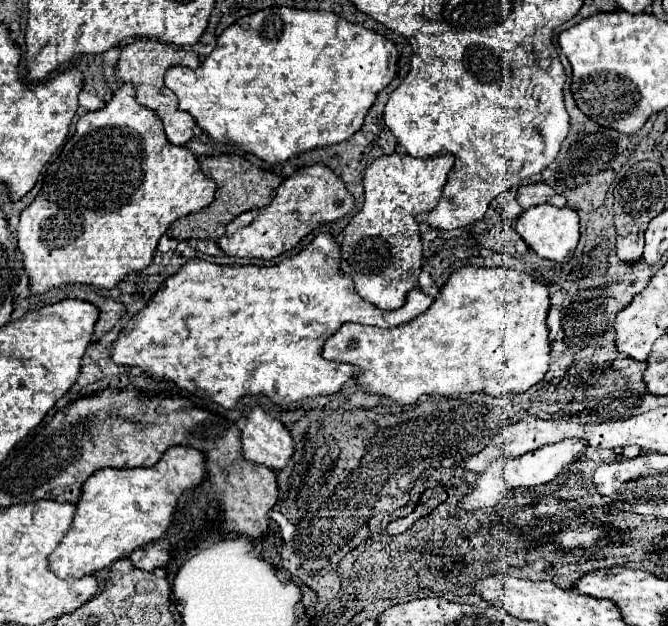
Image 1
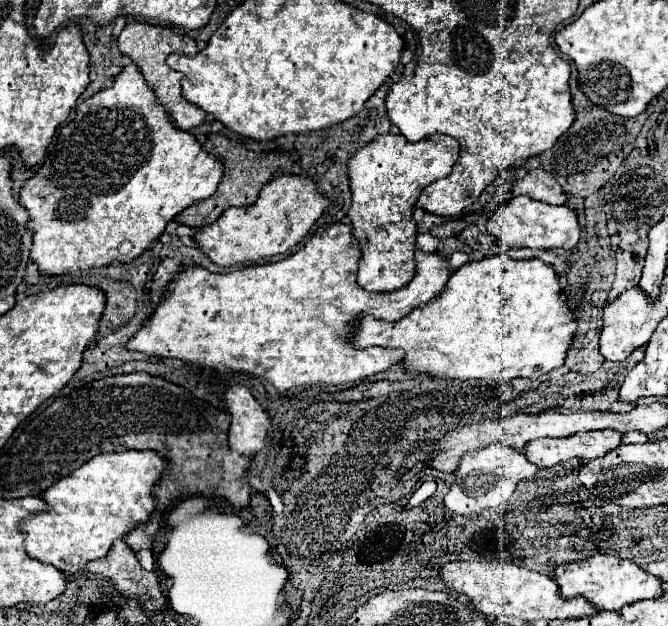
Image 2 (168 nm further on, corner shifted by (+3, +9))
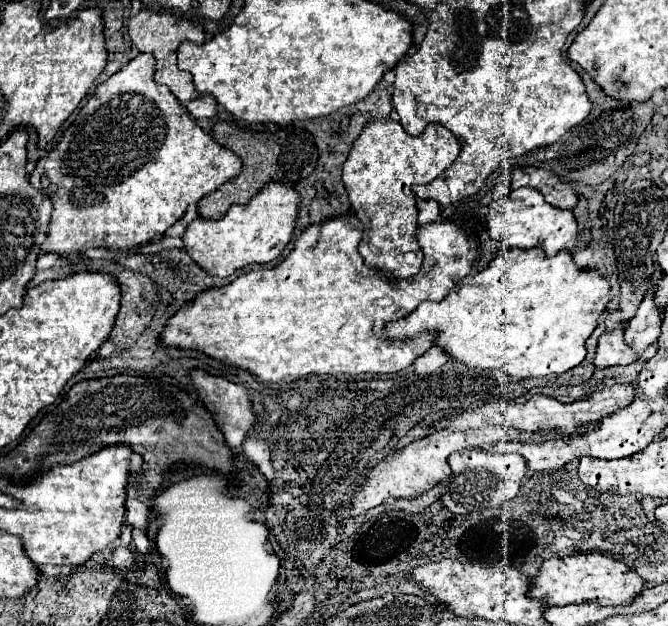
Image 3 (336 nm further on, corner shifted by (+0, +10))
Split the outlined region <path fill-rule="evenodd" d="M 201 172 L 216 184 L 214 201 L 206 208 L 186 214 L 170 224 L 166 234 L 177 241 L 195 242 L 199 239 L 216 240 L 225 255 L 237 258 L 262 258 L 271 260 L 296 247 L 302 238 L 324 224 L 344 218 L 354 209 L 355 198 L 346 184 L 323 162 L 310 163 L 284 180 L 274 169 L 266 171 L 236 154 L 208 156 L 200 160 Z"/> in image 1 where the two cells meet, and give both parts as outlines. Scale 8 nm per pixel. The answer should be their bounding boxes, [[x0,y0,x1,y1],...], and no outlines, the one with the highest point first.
[[166,153,283,242],[217,162,354,260]]

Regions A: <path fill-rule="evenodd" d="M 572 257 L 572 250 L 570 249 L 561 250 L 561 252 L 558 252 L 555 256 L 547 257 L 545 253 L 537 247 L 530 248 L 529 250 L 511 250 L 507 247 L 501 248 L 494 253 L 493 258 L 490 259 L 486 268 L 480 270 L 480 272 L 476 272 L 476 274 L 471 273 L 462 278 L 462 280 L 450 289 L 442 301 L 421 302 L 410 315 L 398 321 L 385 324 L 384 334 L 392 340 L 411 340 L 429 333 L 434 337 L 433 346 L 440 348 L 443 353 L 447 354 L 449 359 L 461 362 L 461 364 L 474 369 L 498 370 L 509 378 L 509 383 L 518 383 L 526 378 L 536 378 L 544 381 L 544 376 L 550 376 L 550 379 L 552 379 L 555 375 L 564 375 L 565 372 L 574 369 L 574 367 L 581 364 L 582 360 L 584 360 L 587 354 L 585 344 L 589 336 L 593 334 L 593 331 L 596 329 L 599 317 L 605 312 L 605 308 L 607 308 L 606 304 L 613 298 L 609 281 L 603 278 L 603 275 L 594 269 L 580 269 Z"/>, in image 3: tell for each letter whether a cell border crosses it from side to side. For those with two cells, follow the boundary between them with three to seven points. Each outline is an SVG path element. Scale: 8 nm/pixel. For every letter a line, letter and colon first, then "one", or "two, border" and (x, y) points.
A: one

